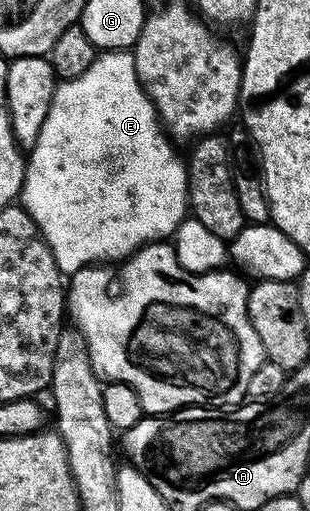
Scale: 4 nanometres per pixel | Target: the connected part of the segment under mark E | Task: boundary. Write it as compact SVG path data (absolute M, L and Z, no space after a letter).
M125 50L100 53L94 64L85 72L81 72L81 76L68 78L56 85L49 116L45 116L45 124L41 124L41 132L34 146L30 147L29 157L25 162L21 205L33 216L33 220L39 226L39 231L43 233L43 239L47 241L53 252L55 263L59 265L64 275L76 274L85 266L118 263L124 258L131 257L136 250L140 250L148 242L167 240L174 235L175 229L179 227L184 218L188 217L189 203L187 201L187 168L181 158L179 162L178 156L171 151L170 145L172 146L172 143L160 123L158 114L155 113L155 105L147 99L143 85L137 80L134 53Z

